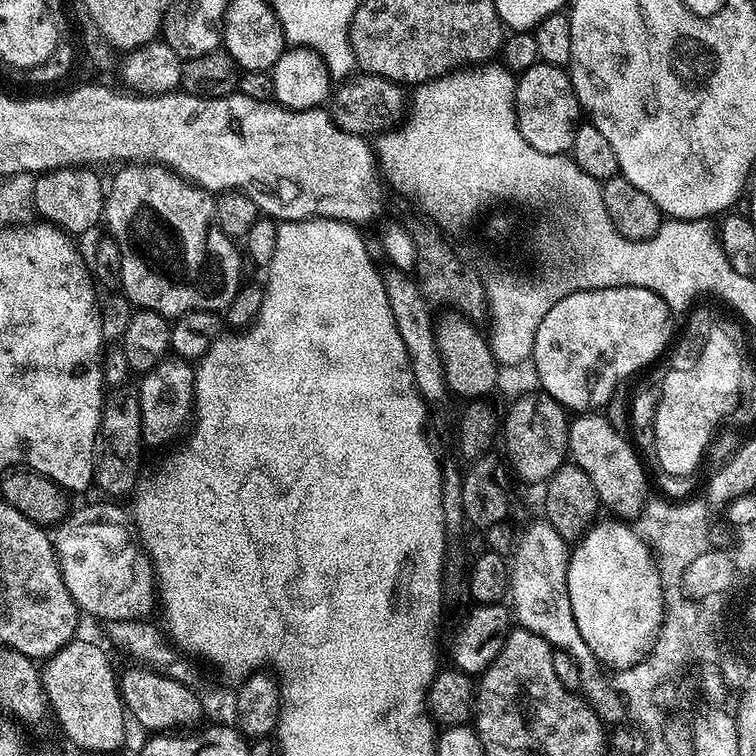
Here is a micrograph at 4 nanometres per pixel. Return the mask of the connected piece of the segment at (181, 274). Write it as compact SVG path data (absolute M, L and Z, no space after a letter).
M128 162L121 168L124 169L113 178L112 184L110 180L107 185L102 220L105 225L108 223L111 239L122 254L119 287L123 295L137 309L157 312L165 318L194 310L219 313L227 309L242 283L242 256L232 245L233 237L227 236L216 220L217 197L157 162Z

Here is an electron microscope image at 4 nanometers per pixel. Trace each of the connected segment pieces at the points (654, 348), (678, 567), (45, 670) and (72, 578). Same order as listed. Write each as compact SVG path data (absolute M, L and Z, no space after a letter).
M591 288L585 292L571 291L567 296L562 297L554 306L550 306L550 314L542 318L542 326L538 326L538 334L534 334L534 350L530 357L530 364L536 367L536 376L540 379L539 387L548 392L558 401L569 413L592 414L603 409L608 399L618 391L627 376L635 374L639 368L652 364L664 352L668 339L672 336L673 313L666 306L666 302L658 294L654 294L645 288Z
M649 499L638 517L638 531L656 562L660 585L671 588L680 585L686 566L698 558L698 554L709 551L708 512L710 508L703 499L688 500L685 504L671 504L668 500Z
M73 638L62 650L43 661L40 680L44 684L44 697L48 700L51 715L56 715L60 728L80 748L88 752L116 752L124 744L126 709L120 699L118 672L112 669L108 656L96 644Z
M108 503L112 504L88 504L85 508L78 509L77 512L75 509L75 511L73 511L71 515L69 515L67 519L55 529L54 543L56 546L56 561L60 563L60 573L66 582L66 590L70 590L70 594L74 598L76 607L80 609L85 617L97 616L101 622L107 622L109 620L138 620L149 615L148 611L151 610L152 604L154 608L154 601L158 596L158 585L154 579L152 561L148 559L148 555L145 554L143 547L141 547L138 543L137 537L134 535L134 528L130 523L129 513L125 511L125 509L123 512L123 510L116 505L119 503Z

